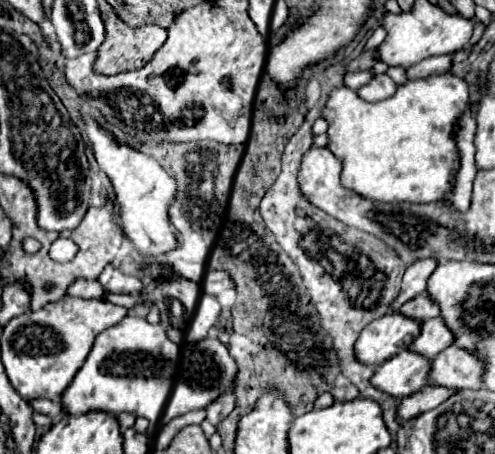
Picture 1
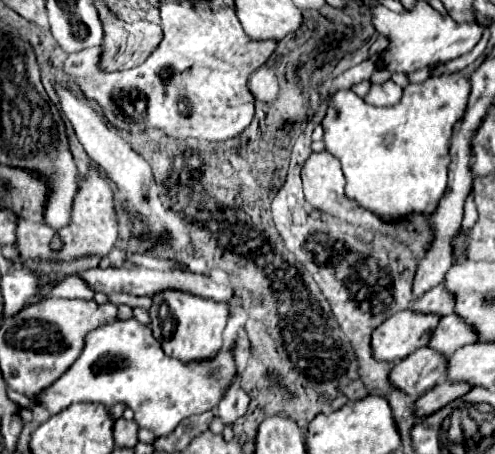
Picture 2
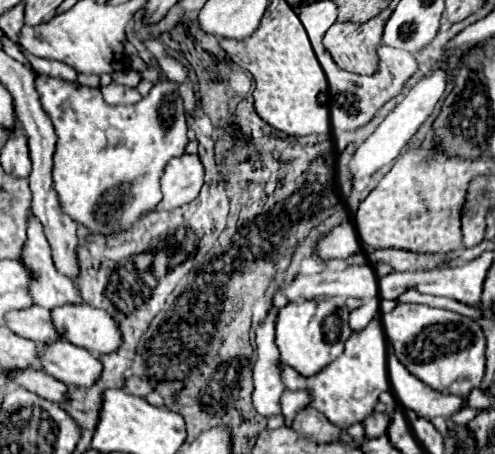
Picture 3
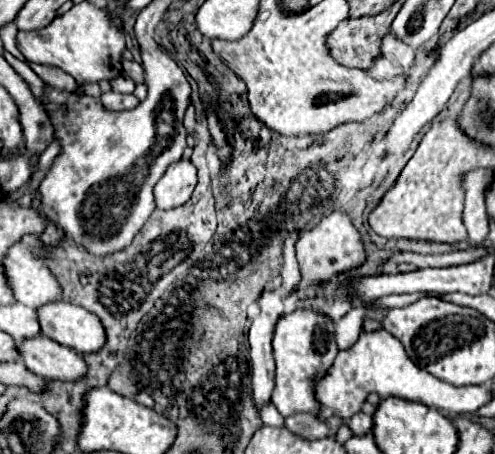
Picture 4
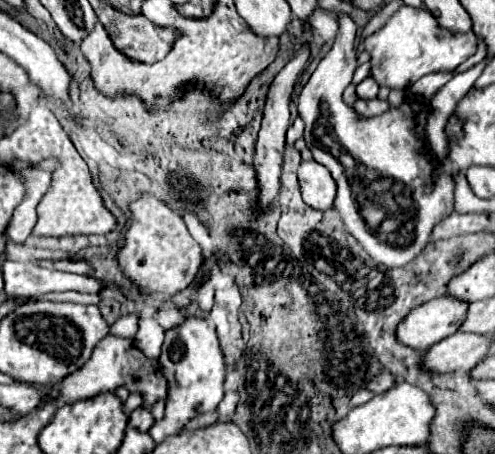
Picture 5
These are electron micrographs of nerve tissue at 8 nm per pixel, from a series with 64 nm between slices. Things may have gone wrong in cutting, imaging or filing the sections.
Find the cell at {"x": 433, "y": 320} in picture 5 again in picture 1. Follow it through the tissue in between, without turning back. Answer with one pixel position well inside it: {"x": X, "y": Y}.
{"x": 378, "y": 341}

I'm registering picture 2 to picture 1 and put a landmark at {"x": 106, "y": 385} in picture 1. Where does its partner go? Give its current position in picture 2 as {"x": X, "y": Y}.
{"x": 95, "y": 381}

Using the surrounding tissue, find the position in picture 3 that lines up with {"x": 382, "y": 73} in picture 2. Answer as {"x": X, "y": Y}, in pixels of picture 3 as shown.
{"x": 118, "y": 71}

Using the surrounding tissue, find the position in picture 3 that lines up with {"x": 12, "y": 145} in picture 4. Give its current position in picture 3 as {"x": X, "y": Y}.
{"x": 17, "y": 143}

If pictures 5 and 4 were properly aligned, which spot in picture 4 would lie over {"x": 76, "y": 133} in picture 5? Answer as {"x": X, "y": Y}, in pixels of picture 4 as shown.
{"x": 418, "y": 133}

